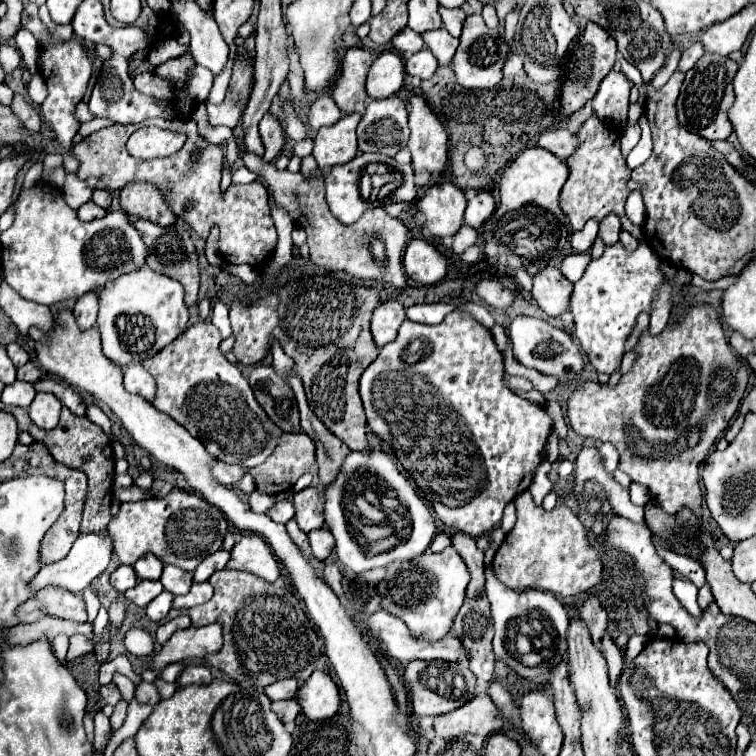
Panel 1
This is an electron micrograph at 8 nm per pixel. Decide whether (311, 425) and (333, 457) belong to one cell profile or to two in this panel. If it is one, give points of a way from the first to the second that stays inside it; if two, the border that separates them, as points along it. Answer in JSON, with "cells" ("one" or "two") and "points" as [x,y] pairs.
{"cells":"one","points":[[325,439]]}

